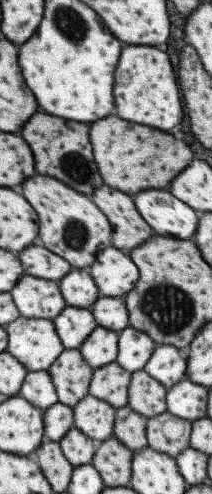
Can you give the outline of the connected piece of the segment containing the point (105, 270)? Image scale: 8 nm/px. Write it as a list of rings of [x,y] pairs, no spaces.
[[[104,248],[90,265],[90,276],[100,296],[119,297],[132,290],[138,278],[136,266],[116,248]]]

